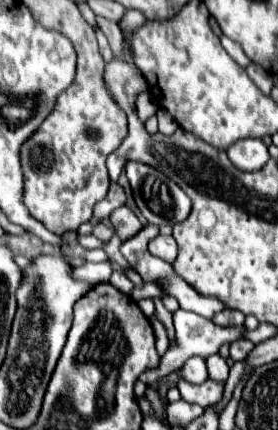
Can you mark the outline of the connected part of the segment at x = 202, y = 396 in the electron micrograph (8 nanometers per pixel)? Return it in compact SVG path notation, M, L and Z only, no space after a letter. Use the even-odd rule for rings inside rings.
M207 379L201 385L193 385L193 383L187 383L187 381L177 383L181 397L185 401L197 403L201 407L209 407L209 405L219 403L221 397L223 397L223 387L225 387L225 383L219 383L219 381L213 381L213 379Z

